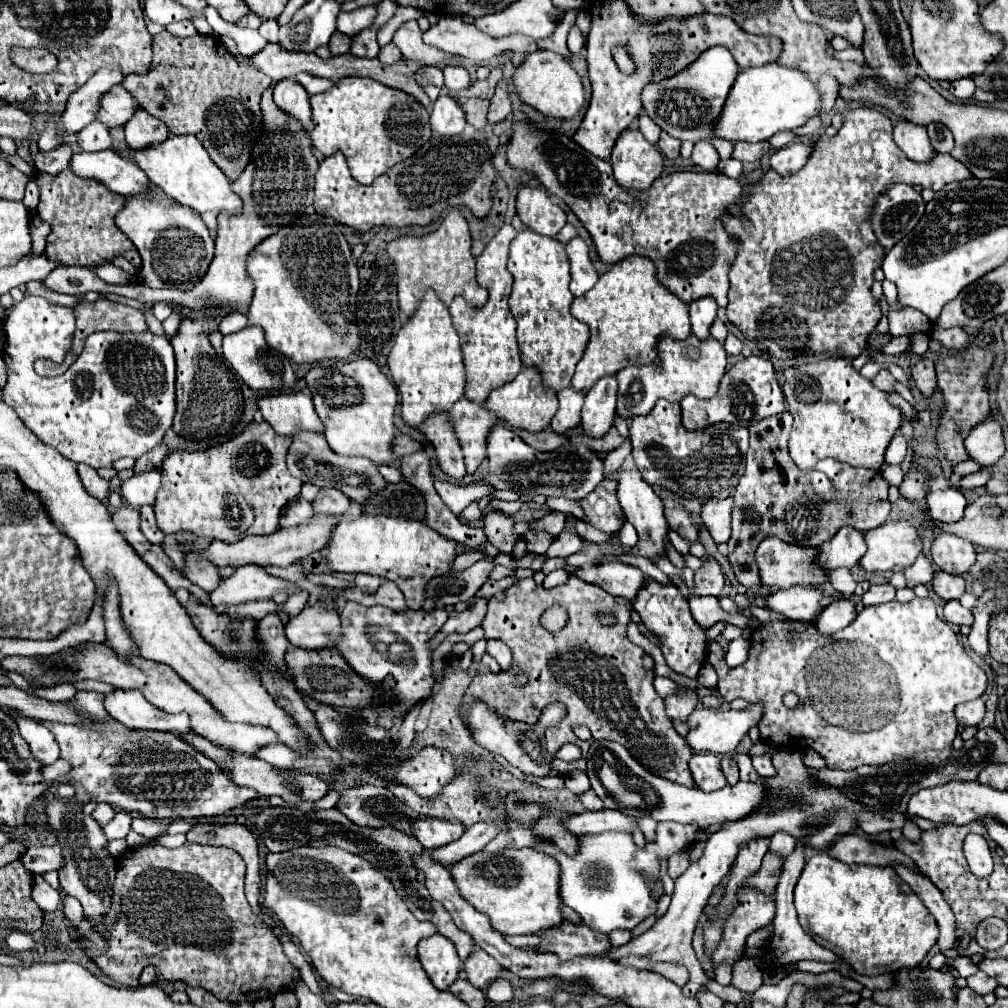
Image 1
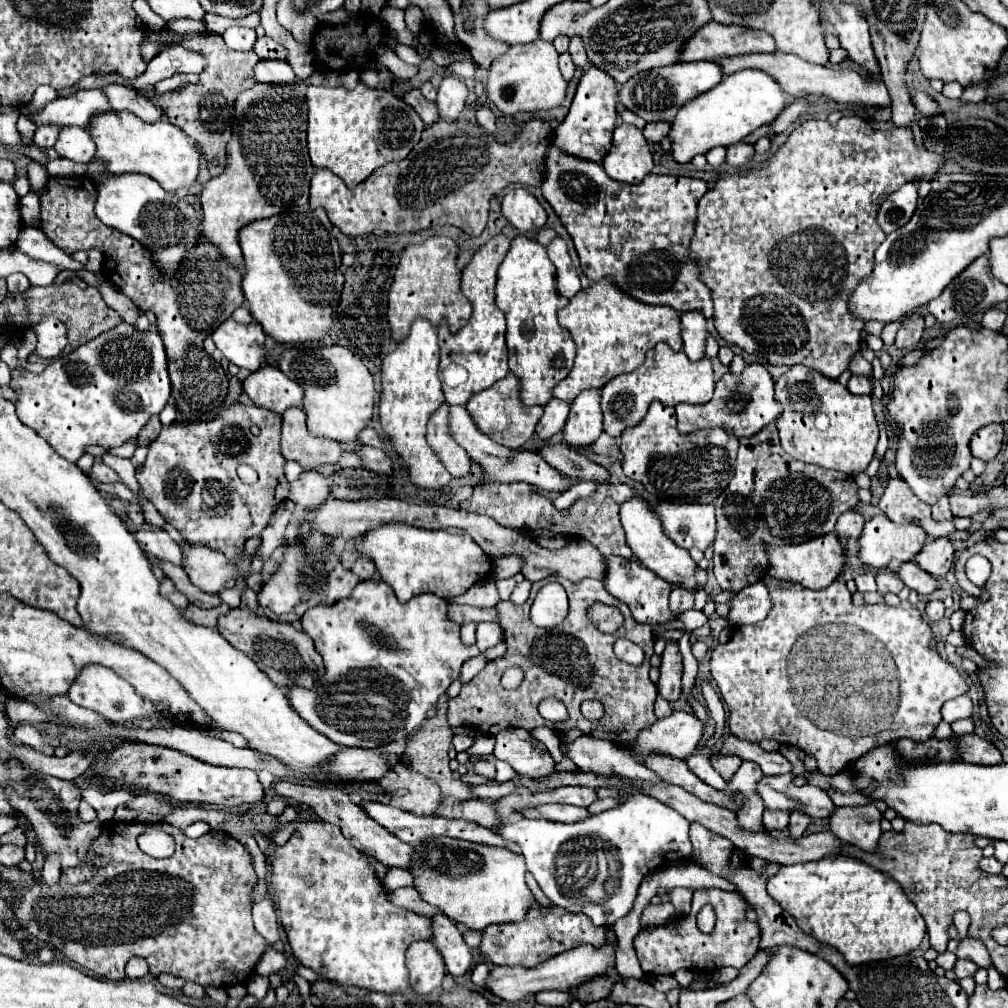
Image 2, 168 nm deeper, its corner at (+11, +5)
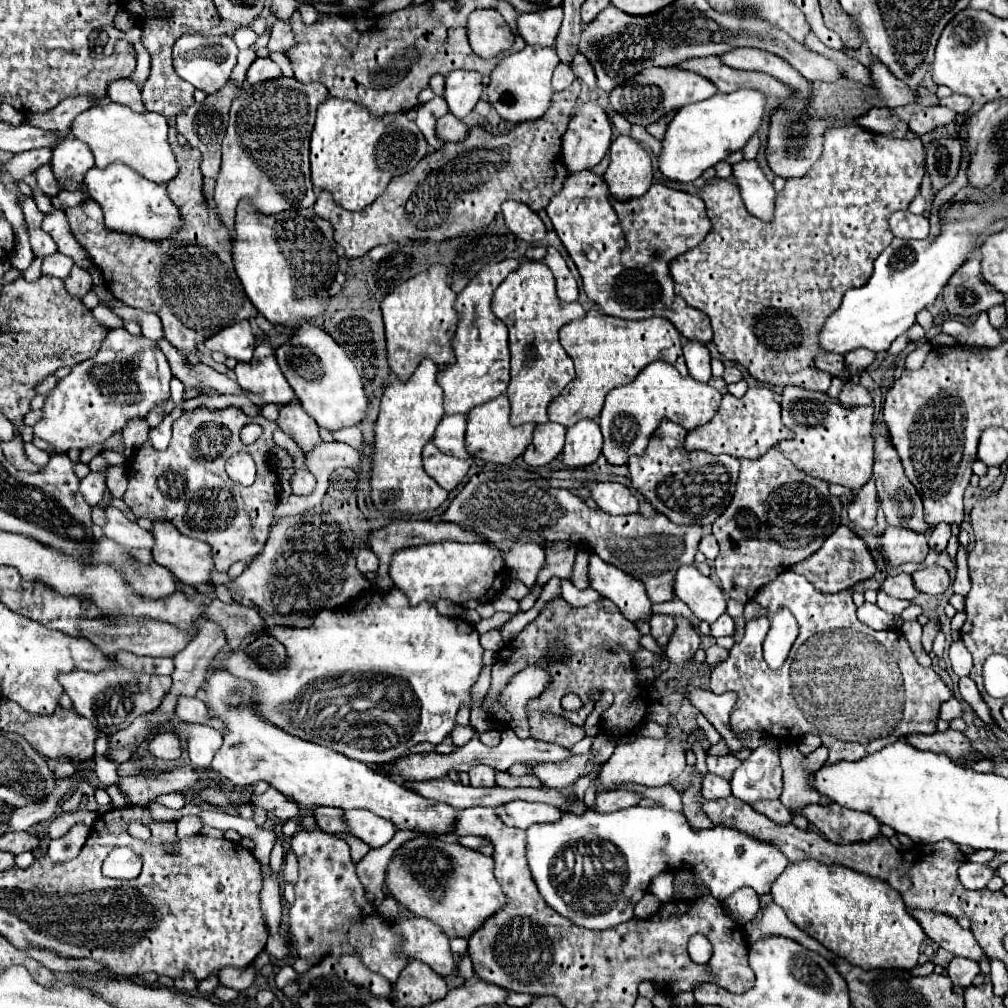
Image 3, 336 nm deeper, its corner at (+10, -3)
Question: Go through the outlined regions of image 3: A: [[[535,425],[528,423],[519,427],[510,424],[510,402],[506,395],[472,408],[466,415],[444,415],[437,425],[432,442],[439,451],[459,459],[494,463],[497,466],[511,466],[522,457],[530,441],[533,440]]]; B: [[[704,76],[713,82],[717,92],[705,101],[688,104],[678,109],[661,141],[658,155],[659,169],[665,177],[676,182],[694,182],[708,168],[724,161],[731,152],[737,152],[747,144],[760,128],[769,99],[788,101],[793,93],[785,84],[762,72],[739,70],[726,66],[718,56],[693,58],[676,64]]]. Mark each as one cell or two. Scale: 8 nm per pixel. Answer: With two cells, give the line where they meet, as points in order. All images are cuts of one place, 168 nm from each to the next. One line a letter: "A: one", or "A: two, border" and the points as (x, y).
A: two, border (466, 415), (464, 448), (473, 459)
B: two, border (717, 91), (730, 92), (742, 87), (750, 87), (761, 91), (769, 98)

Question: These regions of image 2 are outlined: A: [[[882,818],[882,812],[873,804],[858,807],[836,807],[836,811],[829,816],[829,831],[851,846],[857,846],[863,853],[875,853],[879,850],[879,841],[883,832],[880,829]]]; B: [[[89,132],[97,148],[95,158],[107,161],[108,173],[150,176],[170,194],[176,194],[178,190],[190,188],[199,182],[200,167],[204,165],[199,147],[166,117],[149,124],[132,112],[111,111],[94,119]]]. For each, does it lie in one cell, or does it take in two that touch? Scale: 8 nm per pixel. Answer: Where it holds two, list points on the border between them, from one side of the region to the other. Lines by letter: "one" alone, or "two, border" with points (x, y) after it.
A: one
B: one

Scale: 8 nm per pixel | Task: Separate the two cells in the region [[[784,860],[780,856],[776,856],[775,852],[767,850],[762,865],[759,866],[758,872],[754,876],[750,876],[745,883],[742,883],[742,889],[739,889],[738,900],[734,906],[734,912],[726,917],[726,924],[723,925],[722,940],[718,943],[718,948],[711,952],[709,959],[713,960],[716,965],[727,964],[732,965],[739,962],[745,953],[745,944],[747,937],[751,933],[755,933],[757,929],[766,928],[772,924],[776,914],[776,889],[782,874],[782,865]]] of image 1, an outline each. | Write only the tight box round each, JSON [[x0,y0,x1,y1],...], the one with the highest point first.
[[742,850,784,902],[709,889,775,966]]

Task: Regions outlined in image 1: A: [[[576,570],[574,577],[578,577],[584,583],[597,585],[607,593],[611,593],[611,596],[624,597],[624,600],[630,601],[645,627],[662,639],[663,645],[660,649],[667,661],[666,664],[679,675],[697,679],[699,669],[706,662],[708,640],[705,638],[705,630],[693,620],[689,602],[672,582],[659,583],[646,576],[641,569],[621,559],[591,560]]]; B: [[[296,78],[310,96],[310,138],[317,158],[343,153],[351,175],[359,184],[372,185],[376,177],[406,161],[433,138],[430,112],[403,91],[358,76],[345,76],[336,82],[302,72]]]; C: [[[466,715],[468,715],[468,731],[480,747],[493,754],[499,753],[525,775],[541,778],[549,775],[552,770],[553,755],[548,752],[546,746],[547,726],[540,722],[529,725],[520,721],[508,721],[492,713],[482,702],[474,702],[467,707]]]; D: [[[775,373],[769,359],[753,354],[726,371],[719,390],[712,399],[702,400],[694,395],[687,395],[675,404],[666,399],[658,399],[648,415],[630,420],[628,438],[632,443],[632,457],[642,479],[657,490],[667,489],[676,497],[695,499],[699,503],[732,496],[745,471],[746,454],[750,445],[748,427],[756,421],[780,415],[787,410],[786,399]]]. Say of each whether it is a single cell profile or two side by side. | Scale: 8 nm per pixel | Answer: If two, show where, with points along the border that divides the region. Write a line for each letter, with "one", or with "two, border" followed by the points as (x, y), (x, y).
A: two, border (646, 576), (642, 586), (630, 602)
B: two, border (335, 81), (331, 88), (309, 95)
C: one
D: two, border (680, 403), (681, 423), (687, 429), (700, 429), (722, 421), (739, 424), (747, 428)

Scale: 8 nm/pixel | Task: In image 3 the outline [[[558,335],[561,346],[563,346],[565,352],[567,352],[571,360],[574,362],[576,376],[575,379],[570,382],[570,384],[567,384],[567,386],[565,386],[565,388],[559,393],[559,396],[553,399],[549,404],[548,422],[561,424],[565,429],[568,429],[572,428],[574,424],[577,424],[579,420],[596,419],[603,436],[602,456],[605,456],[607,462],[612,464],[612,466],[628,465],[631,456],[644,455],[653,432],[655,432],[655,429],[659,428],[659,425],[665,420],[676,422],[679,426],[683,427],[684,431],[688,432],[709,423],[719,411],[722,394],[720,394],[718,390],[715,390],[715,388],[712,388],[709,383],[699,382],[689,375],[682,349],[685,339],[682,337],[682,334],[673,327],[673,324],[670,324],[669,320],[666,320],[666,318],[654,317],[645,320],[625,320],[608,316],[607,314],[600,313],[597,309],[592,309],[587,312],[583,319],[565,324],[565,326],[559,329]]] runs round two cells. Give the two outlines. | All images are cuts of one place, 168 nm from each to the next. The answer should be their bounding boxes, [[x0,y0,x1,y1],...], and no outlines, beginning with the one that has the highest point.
[[548,309,689,429],[597,361,722,466]]

